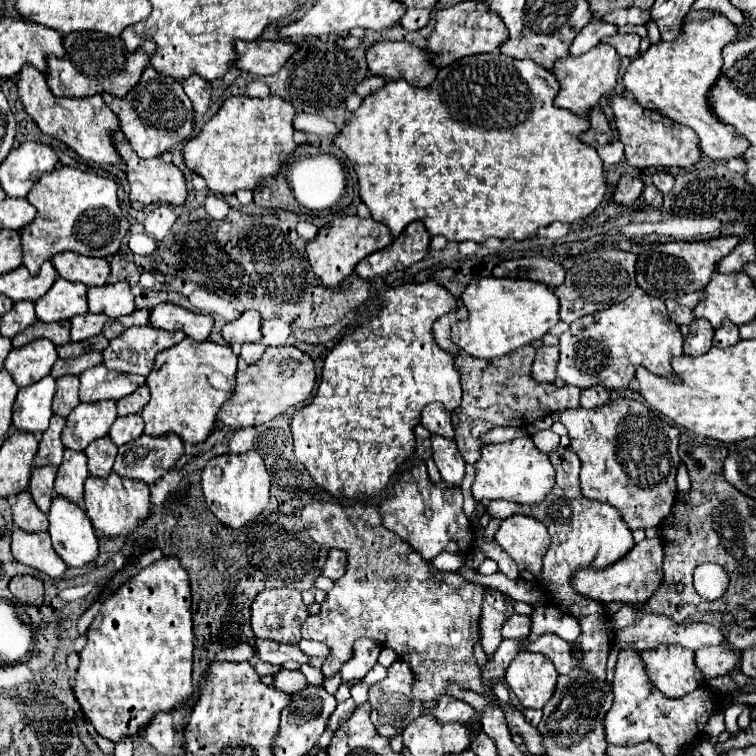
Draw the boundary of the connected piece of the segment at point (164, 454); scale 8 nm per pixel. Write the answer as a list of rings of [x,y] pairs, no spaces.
[[[176,434],[146,436],[126,442],[118,448],[114,472],[126,478],[154,484],[184,454],[184,442]]]

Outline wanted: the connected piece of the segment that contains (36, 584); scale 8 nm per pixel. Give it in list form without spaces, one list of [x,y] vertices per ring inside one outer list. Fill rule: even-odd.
[[[14,576],[10,580],[10,592],[22,602],[22,604],[34,604],[40,606],[44,600],[44,588],[42,580],[36,576]]]

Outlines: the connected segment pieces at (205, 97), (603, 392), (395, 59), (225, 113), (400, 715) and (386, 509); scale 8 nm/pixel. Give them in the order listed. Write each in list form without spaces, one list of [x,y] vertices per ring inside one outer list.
[[[192,74],[186,80],[182,80],[182,88],[184,88],[186,96],[192,100],[194,110],[204,114],[208,110],[208,106],[210,106],[210,94],[212,94],[210,82],[200,78],[198,74]]]
[[[596,384],[596,386],[590,386],[590,388],[582,390],[580,404],[582,404],[582,408],[594,408],[594,406],[606,404],[608,398],[610,398],[610,392],[604,386]]]
[[[376,42],[366,50],[368,70],[386,80],[404,78],[412,86],[428,86],[436,76],[428,52],[410,42]]]
[[[230,96],[224,100],[222,108],[202,126],[200,134],[184,144],[184,164],[192,172],[200,174],[208,188],[216,194],[256,190],[268,176],[278,174],[286,158],[294,152],[294,114],[294,106],[280,96]]]
[[[402,660],[394,662],[388,668],[388,676],[382,682],[376,682],[368,690],[368,702],[372,704],[372,724],[376,726],[378,734],[384,738],[392,738],[400,732],[400,728],[406,728],[412,724],[418,716],[424,714],[422,702],[412,696],[412,686],[414,686],[414,672],[410,666]]]
[[[418,464],[410,470],[406,470],[392,488],[392,494],[382,500],[380,514],[384,520],[384,526],[392,532],[396,532],[402,540],[406,540],[422,558],[432,560],[440,552],[456,552],[464,554],[464,548],[472,548],[472,526],[462,510],[462,492],[460,488],[450,488],[440,482],[430,482],[426,464]]]

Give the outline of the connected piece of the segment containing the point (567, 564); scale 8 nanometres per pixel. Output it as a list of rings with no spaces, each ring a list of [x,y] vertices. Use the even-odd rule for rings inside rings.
[[[558,446],[550,454],[550,460],[556,468],[556,484],[542,502],[514,504],[508,500],[492,500],[486,504],[486,512],[488,512],[490,520],[504,520],[510,514],[526,514],[526,516],[540,520],[548,528],[548,532],[552,536],[552,544],[544,556],[544,568],[542,568],[542,590],[546,596],[546,604],[554,604],[556,608],[562,608],[564,612],[570,612],[572,616],[578,616],[578,620],[582,624],[582,636],[576,642],[566,642],[566,640],[560,640],[558,636],[546,632],[536,642],[526,644],[522,650],[524,652],[540,652],[540,654],[548,656],[554,662],[558,674],[566,674],[578,666],[578,668],[586,668],[588,672],[594,672],[594,676],[598,676],[598,678],[606,678],[606,658],[608,658],[608,652],[610,652],[614,640],[610,640],[610,636],[606,636],[604,606],[598,604],[598,600],[586,600],[584,596],[578,596],[578,592],[574,592],[574,588],[570,588],[570,574],[584,566],[606,568],[610,564],[614,564],[614,560],[620,560],[634,546],[632,532],[614,506],[590,500],[582,494],[580,482],[578,482],[580,458],[572,448]],[[574,644],[578,644],[584,652],[582,662],[574,660],[574,656],[570,656],[570,648]]]

